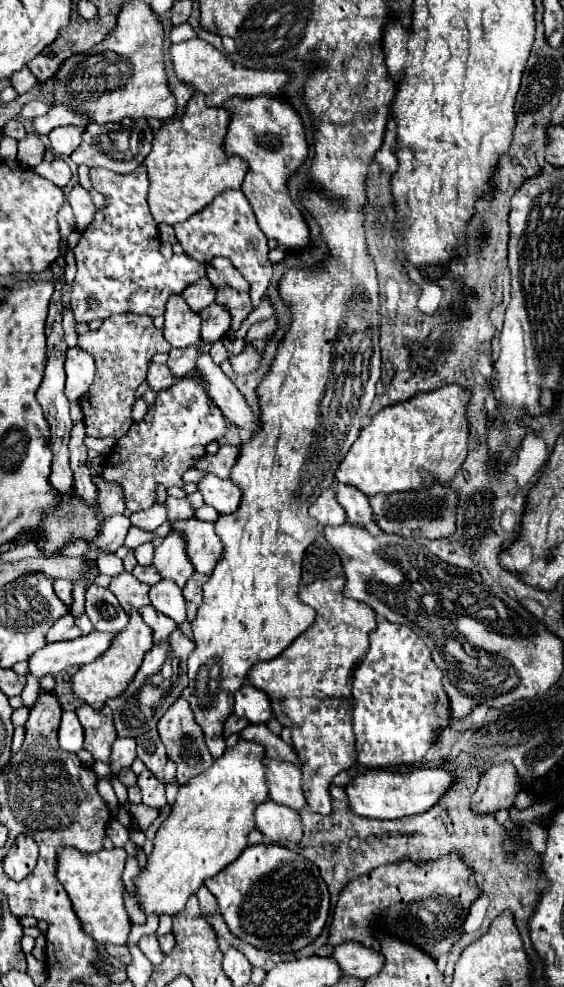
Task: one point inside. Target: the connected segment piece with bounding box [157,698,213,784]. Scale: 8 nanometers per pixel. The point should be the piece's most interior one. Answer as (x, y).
(183, 738)

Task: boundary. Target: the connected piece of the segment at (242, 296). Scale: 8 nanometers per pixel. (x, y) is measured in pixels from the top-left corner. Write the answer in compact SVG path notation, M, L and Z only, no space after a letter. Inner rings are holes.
M229 260L221 268L209 264L207 278L215 288L215 302L221 304L231 316L231 330L237 330L253 310L247 280L241 276L241 272L237 272L237 268L233 268Z

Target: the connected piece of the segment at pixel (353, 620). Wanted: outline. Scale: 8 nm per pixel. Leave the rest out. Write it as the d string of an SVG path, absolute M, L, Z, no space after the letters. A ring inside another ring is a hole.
M329 578L329 580L317 580L299 592L299 600L315 608L317 616L315 622L287 648L279 654L279 658L271 662L257 664L255 678L251 670L251 682L263 692L269 692L273 718L277 718L285 728L293 734L293 748L301 762L301 780L303 780L303 792L307 798L307 806L313 812L329 814L331 812L331 796L329 786L335 774L341 770L347 770L355 762L355 738L353 738L353 722L351 722L351 686L349 678L353 676L353 670L365 656L369 648L369 632L375 630L377 618L375 612L365 604L343 596L345 578Z

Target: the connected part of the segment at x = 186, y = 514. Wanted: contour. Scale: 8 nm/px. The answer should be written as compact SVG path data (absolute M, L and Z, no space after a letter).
M167 498L165 502L167 506L167 516L169 516L169 522L177 522L177 520L187 520L195 514L195 510L189 506L189 500L187 498Z

